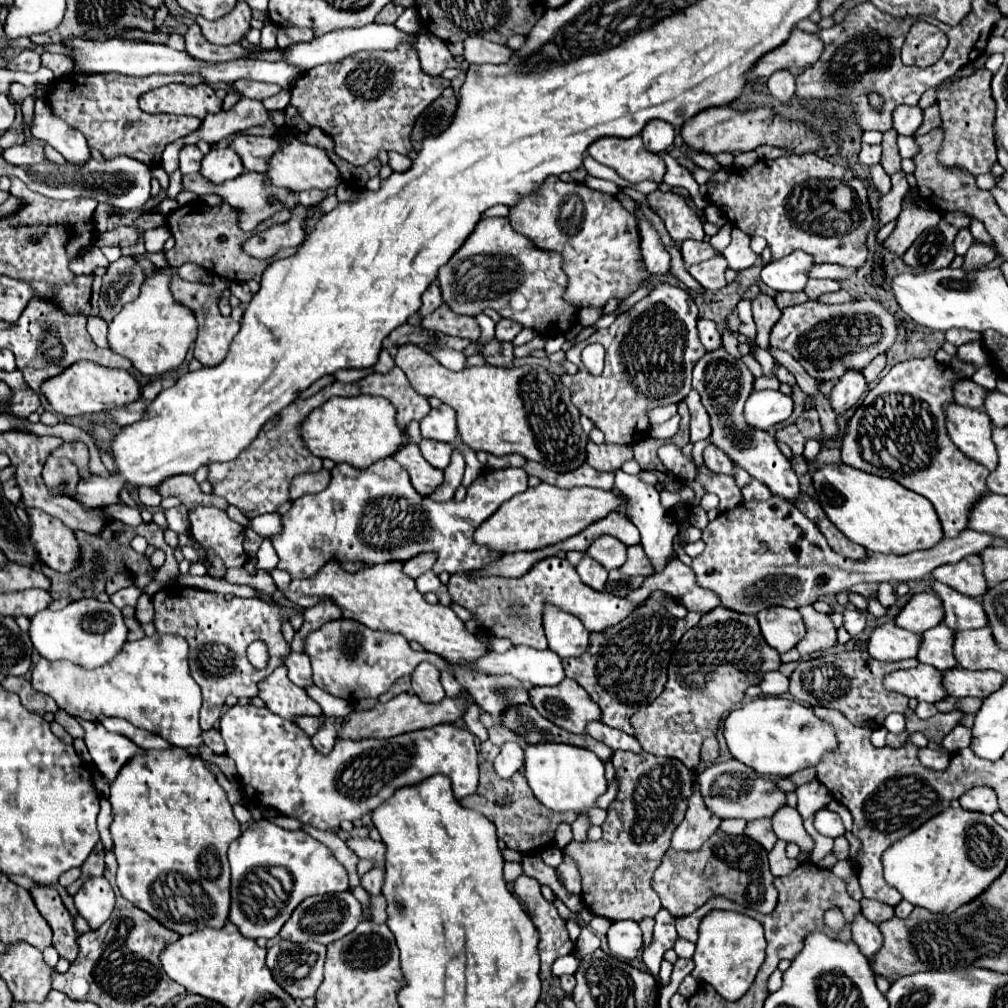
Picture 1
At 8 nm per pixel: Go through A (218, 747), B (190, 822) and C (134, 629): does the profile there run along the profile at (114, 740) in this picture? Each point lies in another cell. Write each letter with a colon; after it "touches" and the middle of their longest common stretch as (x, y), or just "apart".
A: apart
B: touches (126, 764)
C: apart

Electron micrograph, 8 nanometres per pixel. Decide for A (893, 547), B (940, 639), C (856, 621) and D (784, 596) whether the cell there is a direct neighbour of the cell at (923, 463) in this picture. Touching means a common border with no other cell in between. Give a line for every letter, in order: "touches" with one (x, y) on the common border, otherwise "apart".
A: touches (905, 488)
B: apart
C: apart
D: touches (958, 534)

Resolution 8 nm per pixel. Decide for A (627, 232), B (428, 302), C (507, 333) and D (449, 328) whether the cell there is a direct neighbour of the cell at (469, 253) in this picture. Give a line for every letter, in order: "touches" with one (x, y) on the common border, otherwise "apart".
A: touches (547, 251)
B: touches (440, 291)
C: touches (513, 320)
D: touches (456, 312)

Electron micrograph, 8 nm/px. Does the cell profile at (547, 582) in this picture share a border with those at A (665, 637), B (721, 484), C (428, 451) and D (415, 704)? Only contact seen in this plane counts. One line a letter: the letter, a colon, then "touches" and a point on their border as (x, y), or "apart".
A: touches (618, 622)
B: apart
C: apart
D: apart

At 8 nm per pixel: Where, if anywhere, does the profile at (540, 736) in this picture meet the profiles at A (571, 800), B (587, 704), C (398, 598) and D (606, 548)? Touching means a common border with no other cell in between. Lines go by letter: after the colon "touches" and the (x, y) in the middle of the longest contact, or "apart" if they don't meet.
A: touches (573, 746)
B: touches (553, 722)
C: touches (510, 706)
D: apart

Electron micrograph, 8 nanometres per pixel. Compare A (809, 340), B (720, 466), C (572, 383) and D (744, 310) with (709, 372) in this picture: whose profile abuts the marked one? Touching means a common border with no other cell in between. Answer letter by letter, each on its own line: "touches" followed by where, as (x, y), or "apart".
A: apart
B: touches (724, 453)
C: touches (692, 371)
D: apart

